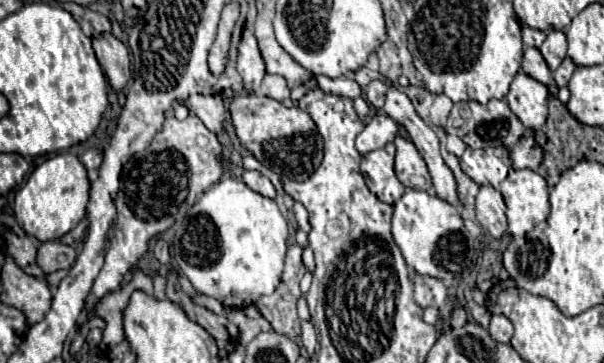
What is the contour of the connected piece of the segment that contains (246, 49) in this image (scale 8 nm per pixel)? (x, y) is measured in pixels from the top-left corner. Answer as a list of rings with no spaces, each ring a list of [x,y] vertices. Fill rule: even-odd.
[[[245,25],[241,43],[239,43],[239,55],[237,55],[237,71],[243,77],[243,83],[249,93],[255,93],[255,89],[261,85],[261,79],[265,77],[265,63],[257,47],[257,39],[251,31],[251,27]]]

